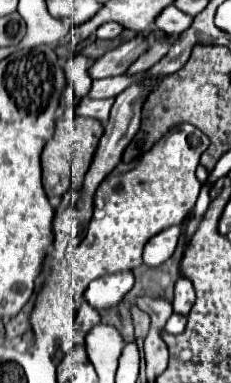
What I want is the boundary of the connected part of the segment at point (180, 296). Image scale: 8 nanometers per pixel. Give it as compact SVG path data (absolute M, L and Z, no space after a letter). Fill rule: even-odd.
M179 277L177 285L175 285L175 299L173 299L173 311L175 313L183 313L183 315L189 315L191 307L195 303L195 291L193 291L193 285L189 279L185 277Z

